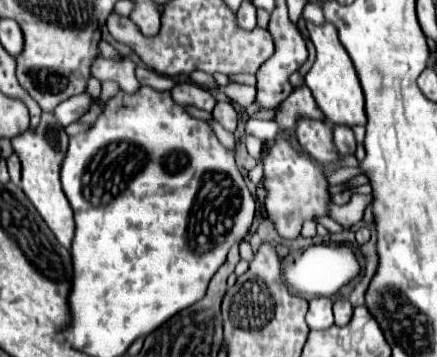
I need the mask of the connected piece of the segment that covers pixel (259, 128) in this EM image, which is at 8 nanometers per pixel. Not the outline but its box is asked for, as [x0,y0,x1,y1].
[247,120,279,140]

